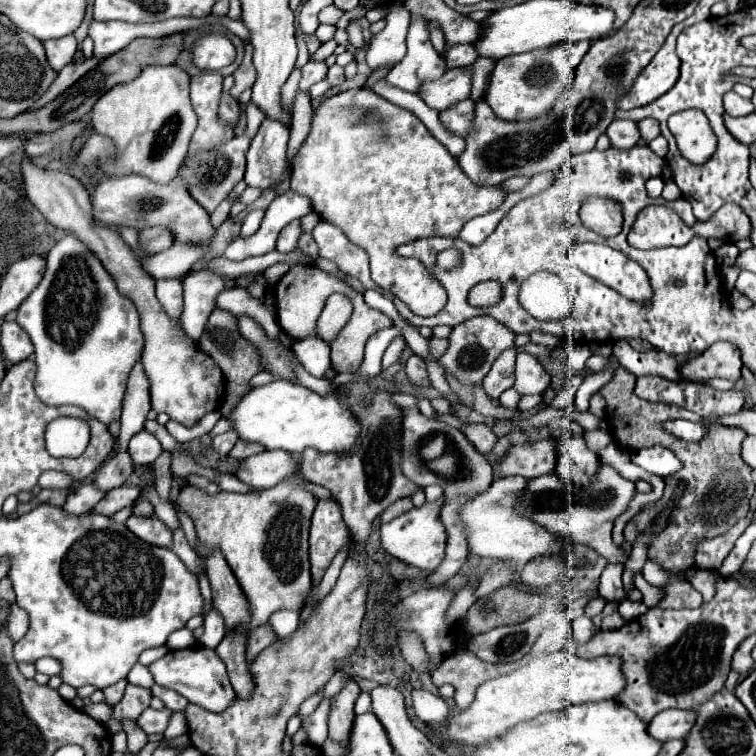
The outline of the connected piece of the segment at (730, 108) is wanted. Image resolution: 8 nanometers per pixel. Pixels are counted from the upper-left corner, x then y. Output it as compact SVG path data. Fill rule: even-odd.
M727 92L723 96L723 104L725 104L725 112L733 114L733 116L743 116L743 114L751 114L753 112L753 104L747 98L737 96L735 92Z

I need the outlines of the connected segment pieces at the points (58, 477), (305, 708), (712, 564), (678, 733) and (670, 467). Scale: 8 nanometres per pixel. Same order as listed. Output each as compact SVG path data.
M51 470L51 472L41 474L39 486L41 486L41 488L51 488L51 490L65 490L65 488L73 486L73 480L71 480L71 476L67 476L67 474L61 474L61 472L53 472L53 470Z
M319 690L317 694L313 694L303 706L301 706L301 712L299 712L299 716L303 718L303 716L309 716L319 704L321 704L321 700L323 700L323 690Z
M749 518L739 520L739 524L735 524L729 532L725 532L723 536L717 536L715 540L703 540L697 546L697 554L695 554L695 566L703 568L703 570L717 570L719 564L723 562L723 558L731 552L735 540L743 534L745 526L749 526Z
M663 710L651 722L647 722L647 732L663 744L673 738L685 738L693 722L695 710Z
M651 446L651 448L635 450L631 454L631 462L641 466L643 470L647 470L651 474L657 474L657 476L669 476L681 468L675 454L663 446Z

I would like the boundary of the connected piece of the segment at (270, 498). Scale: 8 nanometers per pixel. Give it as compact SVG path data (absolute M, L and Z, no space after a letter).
M295 456L297 468L291 476L281 480L277 486L261 492L237 494L237 492L217 492L207 494L197 486L183 486L177 496L177 506L185 512L193 524L197 534L197 554L209 558L213 550L221 550L229 568L237 576L247 600L251 604L251 630L265 624L269 616L277 610L301 610L303 600L311 590L311 574L309 574L309 554L307 554L307 540L309 540L309 526L311 516L317 506L317 498L305 488L305 478L301 474L301 456Z

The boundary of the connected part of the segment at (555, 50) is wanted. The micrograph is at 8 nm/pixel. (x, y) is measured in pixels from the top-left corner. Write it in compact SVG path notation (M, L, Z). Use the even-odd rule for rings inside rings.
M583 40L577 44L557 44L499 60L491 74L491 82L485 92L485 102L503 120L527 120L547 112L555 104L557 96L571 88L575 70L583 56L589 52L591 44L593 40Z

